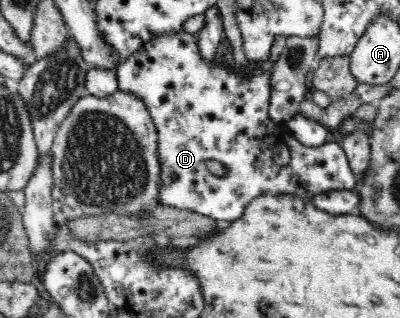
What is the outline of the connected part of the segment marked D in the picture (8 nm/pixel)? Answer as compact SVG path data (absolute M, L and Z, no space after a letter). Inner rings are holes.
M183 31L159 34L157 38L152 38L149 42L146 42L141 49L136 50L135 54L132 54L128 59L121 61L116 71L117 91L130 93L130 95L134 95L134 97L142 100L156 125L158 142L160 143L160 162L162 167L159 198L161 198L161 202L163 202L164 205L174 206L182 210L192 210L198 214L229 224L232 221L238 220L242 214L244 214L250 201L256 198L258 194L264 194L264 192L271 192L272 194L295 194L296 196L309 200L314 194L324 194L324 192L337 190L353 190L356 184L357 177L351 169L348 157L346 157L346 153L344 153L342 146L339 144L339 140L326 142L320 147L304 148L296 137L286 131L284 125L275 123L270 118L269 100L271 97L271 82L268 70L251 65L251 73L245 75L239 73L238 70L226 70L222 64L218 66L218 64L201 61L197 46L197 36L195 34ZM214 160L222 163L222 166L224 166L224 174L218 176L208 170L206 162Z

